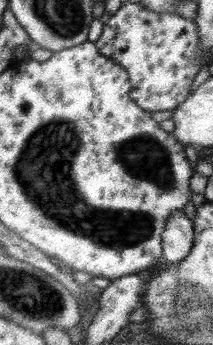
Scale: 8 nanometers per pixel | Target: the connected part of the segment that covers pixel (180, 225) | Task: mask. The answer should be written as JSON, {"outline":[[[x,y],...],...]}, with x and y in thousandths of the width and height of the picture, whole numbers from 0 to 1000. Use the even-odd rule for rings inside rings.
{"outline":[[[859,612],[793,623],[761,675],[761,733],[770,759],[831,768],[869,751],[906,716],[911,646]]]}

